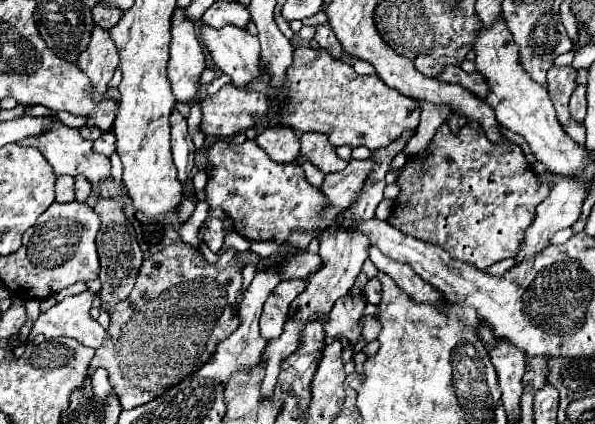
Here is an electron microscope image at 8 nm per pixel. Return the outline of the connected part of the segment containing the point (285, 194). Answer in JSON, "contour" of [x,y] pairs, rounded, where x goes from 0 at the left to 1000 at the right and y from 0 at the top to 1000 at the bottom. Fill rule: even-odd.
{"contour":[[[368,328],[355,351],[348,351],[348,389],[355,389],[355,417],[345,441],[348,479],[355,488],[371,488],[382,512],[388,512],[392,540],[418,568],[459,568],[469,559],[469,573],[479,573],[486,545],[526,545],[526,535],[533,535],[533,517],[539,517],[546,502],[546,460],[516,432],[509,399],[499,384],[455,380],[429,333],[415,328],[405,342],[392,342],[378,328]]]}

